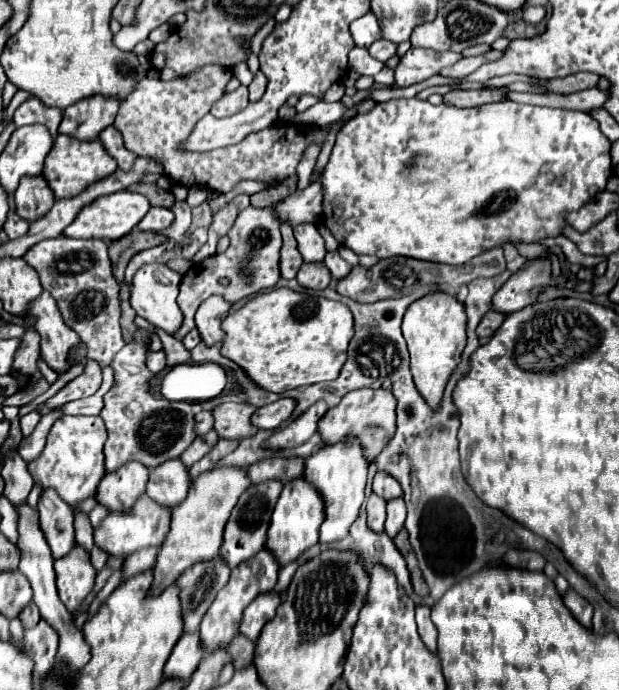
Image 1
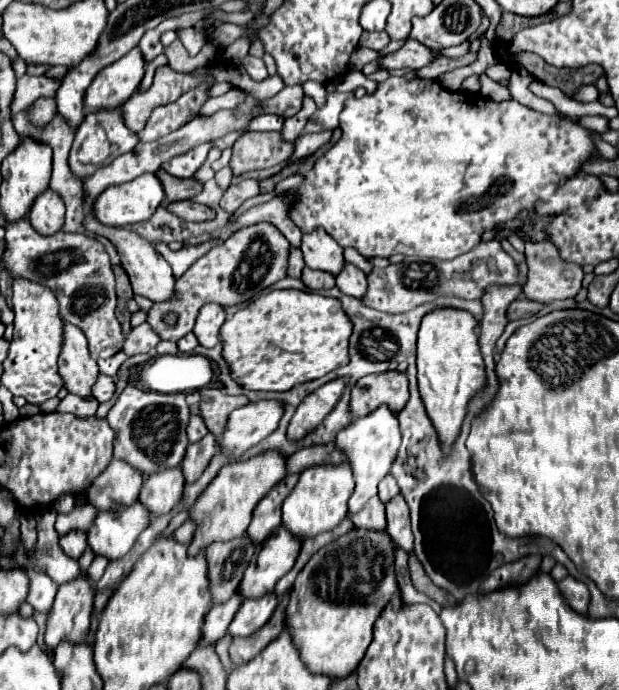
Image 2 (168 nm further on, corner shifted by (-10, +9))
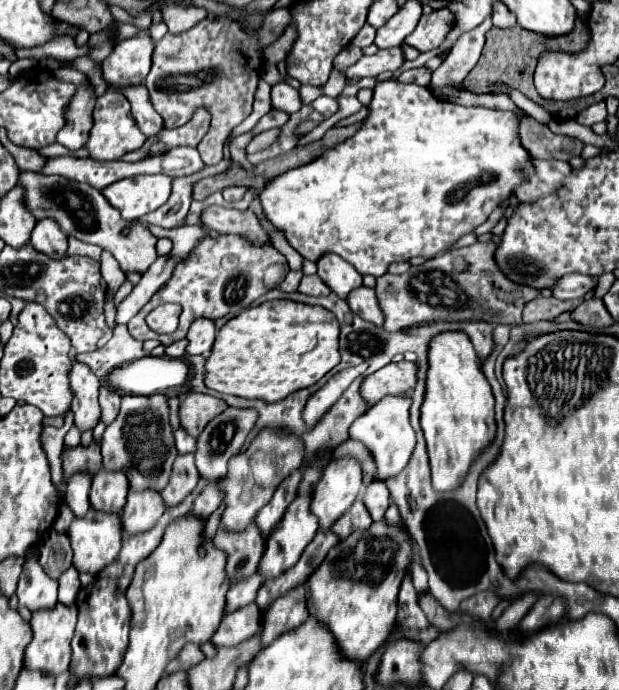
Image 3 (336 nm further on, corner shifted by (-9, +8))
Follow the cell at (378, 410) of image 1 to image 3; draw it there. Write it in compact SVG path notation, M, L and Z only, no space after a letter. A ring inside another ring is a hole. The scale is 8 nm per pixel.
M399 361L389 363L383 369L365 377L361 385L361 395L369 405L377 403L385 395L407 395L417 383L417 363Z

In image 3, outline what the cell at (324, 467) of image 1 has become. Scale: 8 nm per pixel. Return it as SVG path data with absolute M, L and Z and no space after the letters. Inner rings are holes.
M387 395L379 403L371 405L351 425L351 431L349 431L351 439L359 439L361 443L365 443L365 447L375 457L379 481L401 473L403 467L411 459L411 453L415 449L415 431L413 431L413 427L409 423L409 407L411 407L411 397L393 397L393 395Z

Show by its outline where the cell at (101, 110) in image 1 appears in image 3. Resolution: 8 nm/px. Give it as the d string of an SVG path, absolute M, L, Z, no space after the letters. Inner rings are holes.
M147 29L119 41L113 47L113 53L101 63L105 81L109 81L113 89L143 83L151 67L151 53L153 39Z

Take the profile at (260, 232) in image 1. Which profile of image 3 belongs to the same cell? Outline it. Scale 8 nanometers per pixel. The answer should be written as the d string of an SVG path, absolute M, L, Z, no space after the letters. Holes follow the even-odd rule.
M215 235L215 237L203 237L199 245L175 265L171 279L163 289L159 289L151 301L127 323L127 329L131 337L137 341L147 341L147 339L159 339L163 345L171 345L179 339L185 339L189 325L199 319L211 319L217 321L229 313L237 315L239 311L247 309L255 299L265 295L267 291L275 289L285 275L289 273L287 259L271 245L265 245L265 249L249 245L243 237L231 237L231 235ZM163 303L179 303L183 307L179 327L169 333L169 335L155 335L145 323L145 317L151 309Z

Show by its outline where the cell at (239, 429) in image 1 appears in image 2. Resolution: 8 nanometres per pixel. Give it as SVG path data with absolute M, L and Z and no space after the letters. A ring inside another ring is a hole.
M202 388L200 390L200 412L202 418L206 420L208 430L220 438L226 430L226 422L232 410L242 408L248 404L246 396L230 396L230 394L222 394L216 388Z

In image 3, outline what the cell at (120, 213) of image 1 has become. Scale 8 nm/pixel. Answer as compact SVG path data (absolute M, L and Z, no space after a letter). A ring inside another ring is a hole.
M135 175L109 185L103 193L131 221L161 207L171 195L171 181L169 175Z

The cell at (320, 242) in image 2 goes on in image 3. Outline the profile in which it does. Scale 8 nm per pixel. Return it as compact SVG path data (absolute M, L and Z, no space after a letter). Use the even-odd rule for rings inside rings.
M325 255L317 263L317 275L325 281L325 285L341 299L347 299L347 295L363 285L363 277L349 265L345 259L337 255Z

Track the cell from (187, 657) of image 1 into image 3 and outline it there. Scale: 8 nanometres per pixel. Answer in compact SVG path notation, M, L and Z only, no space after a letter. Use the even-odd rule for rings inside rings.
M253 573L251 577L245 577L245 579L239 579L227 593L227 609L225 613L231 613L233 609L239 609L239 607L245 607L249 603L255 601L257 597L257 591L259 587L263 585L263 575L261 573Z

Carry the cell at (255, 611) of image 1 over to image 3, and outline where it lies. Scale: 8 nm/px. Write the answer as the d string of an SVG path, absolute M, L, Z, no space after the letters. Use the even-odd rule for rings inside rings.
M257 603L245 605L233 613L227 613L211 637L215 647L233 647L241 641L253 637L261 627L261 611Z

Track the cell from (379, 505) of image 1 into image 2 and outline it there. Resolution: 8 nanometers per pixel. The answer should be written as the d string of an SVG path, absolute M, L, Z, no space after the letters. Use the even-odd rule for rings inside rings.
M374 496L358 514L350 514L356 528L368 528L374 532L386 532L386 504Z

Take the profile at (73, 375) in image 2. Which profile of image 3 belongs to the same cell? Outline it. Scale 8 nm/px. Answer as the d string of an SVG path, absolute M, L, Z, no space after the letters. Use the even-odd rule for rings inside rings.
M77 361L71 369L69 379L71 379L71 389L75 393L73 405L71 405L71 411L75 415L75 427L81 433L95 429L101 417L101 407L97 403L97 395L101 387L99 379L93 377L93 371L87 365L81 365Z

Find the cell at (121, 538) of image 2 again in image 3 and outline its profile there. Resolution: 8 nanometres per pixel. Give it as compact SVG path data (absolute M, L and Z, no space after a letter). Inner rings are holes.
M89 509L89 513L85 517L75 519L69 525L67 537L69 537L71 549L73 549L73 567L79 573L97 575L105 565L109 565L113 561L113 557L117 557L117 551L121 547L123 533L119 527L119 515L117 513L97 513L97 509Z

